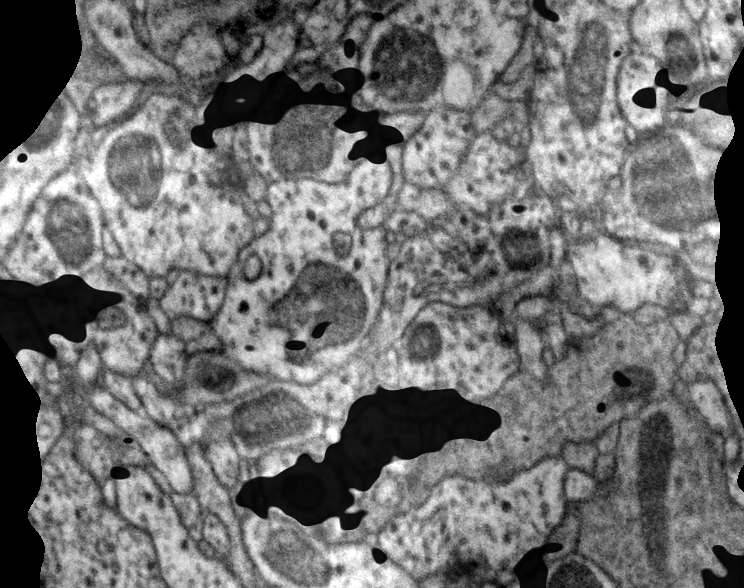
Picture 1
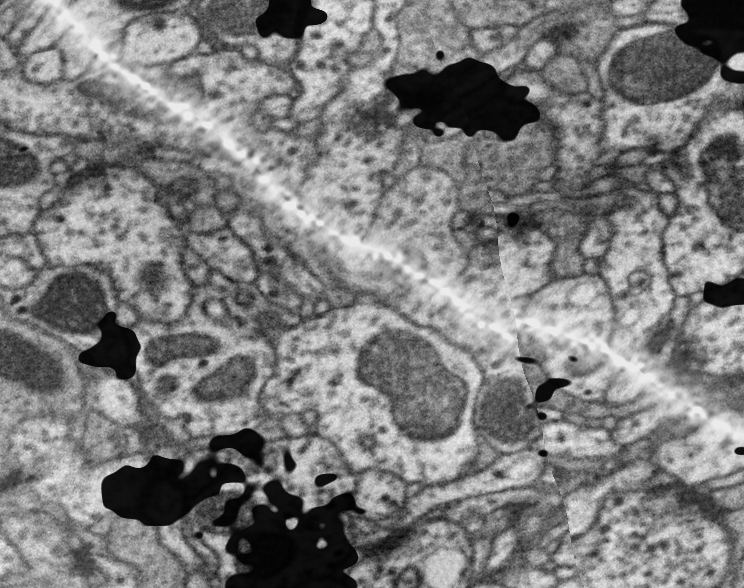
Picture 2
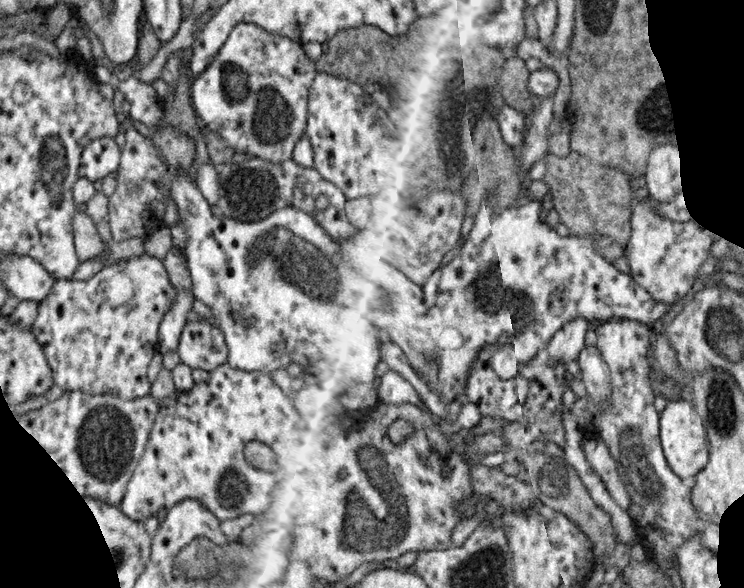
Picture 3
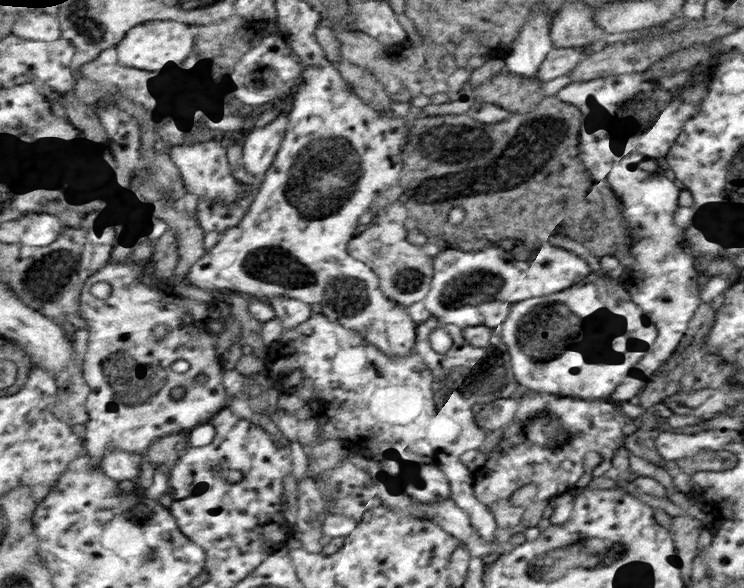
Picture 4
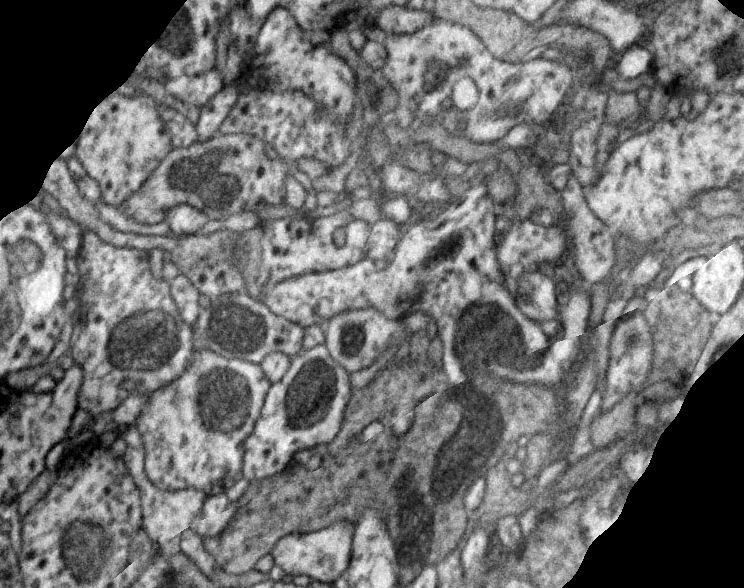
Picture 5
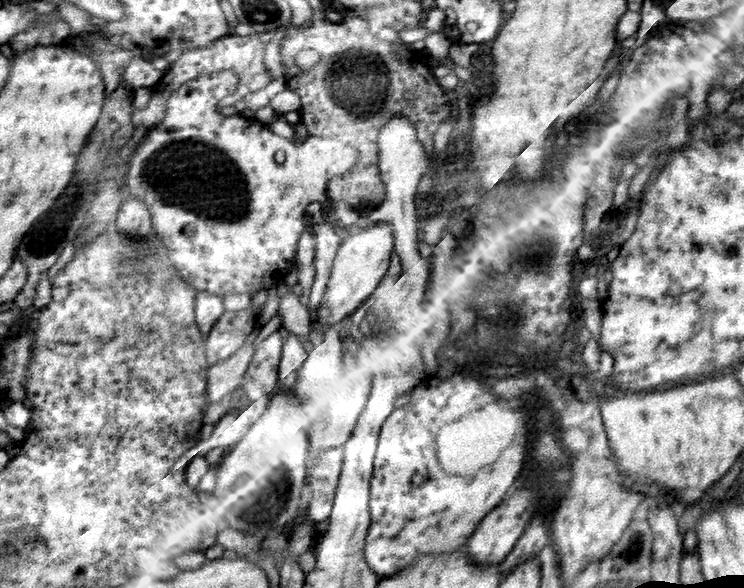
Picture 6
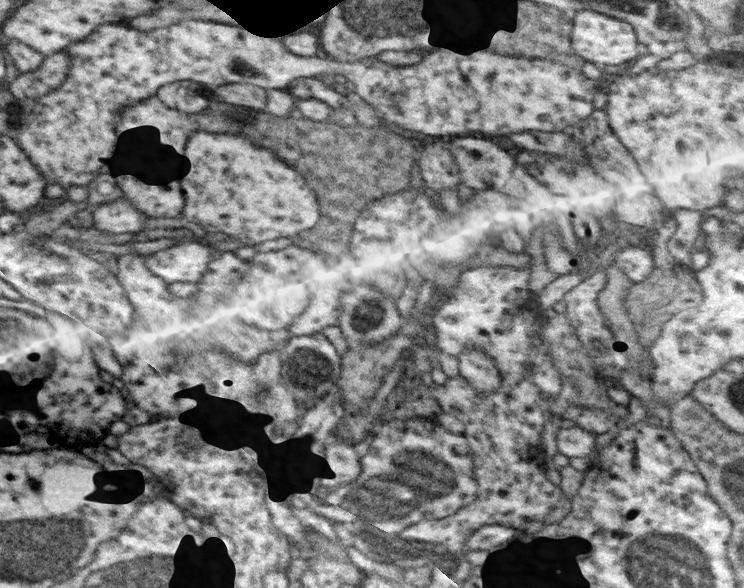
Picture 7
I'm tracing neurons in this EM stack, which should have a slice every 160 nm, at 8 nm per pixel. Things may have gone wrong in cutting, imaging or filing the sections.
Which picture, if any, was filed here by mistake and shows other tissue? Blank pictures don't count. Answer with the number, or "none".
6

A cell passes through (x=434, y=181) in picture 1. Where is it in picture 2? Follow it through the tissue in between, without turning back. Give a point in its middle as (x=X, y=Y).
(x=225, y=251)

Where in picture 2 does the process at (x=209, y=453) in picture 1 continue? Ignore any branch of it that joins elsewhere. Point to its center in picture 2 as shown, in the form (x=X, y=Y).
(x=525, y=468)

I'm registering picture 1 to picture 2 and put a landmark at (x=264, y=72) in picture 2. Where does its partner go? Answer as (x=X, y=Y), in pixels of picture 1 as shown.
(x=604, y=195)

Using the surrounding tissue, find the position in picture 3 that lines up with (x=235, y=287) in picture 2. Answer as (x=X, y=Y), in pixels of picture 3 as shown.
(x=436, y=427)

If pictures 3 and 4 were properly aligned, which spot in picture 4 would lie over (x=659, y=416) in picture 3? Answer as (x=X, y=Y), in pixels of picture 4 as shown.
(x=184, y=61)

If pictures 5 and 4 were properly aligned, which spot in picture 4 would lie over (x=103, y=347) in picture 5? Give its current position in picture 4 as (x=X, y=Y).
(x=570, y=457)

